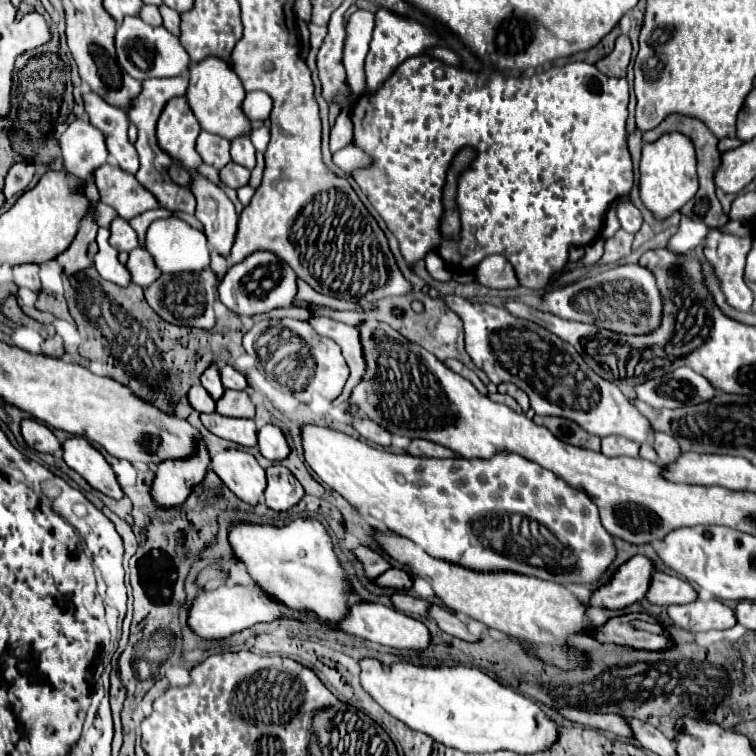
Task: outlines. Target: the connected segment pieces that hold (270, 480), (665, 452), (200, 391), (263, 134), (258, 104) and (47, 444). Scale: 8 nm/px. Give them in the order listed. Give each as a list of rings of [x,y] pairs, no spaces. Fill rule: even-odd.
[[[273,465],[267,469],[265,501],[271,509],[287,511],[289,507],[297,505],[301,497],[303,497],[303,487],[287,467]]]
[[[655,433],[655,437],[653,437],[653,449],[659,455],[659,459],[657,459],[659,463],[671,463],[671,459],[675,459],[677,455],[681,455],[679,445],[667,433]]]
[[[193,385],[191,387],[191,391],[189,391],[189,403],[199,413],[213,413],[215,411],[215,401],[211,399],[211,395],[201,385]]]
[[[259,127],[259,129],[253,129],[253,133],[251,133],[251,143],[255,145],[255,149],[257,151],[265,151],[265,147],[267,147],[267,143],[269,143],[269,127]]]
[[[251,91],[247,93],[247,99],[243,101],[243,111],[247,111],[247,115],[254,120],[266,120],[269,118],[271,111],[271,99],[267,99],[269,95],[263,91]]]
[[[25,419],[21,423],[21,435],[23,435],[25,443],[29,447],[33,447],[35,451],[53,455],[53,453],[57,453],[61,449],[61,443],[53,435],[53,431],[47,425],[43,425],[43,423],[35,421],[35,419]]]

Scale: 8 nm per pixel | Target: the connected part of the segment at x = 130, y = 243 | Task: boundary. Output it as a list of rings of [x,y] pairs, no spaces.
[[[117,217],[113,223],[111,223],[111,237],[109,237],[109,243],[117,249],[117,251],[133,251],[135,247],[139,247],[139,239],[137,239],[137,233],[131,229],[131,225]]]

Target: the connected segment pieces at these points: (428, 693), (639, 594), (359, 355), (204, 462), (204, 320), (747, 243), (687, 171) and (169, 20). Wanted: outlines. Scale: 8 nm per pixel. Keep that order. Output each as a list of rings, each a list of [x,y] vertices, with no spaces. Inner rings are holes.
[[[377,659],[361,661],[363,689],[395,719],[463,753],[515,751],[533,755],[559,741],[559,725],[531,699],[499,685],[475,667],[417,667],[395,663],[385,669]],[[413,683],[413,685],[411,685]]]
[[[635,555],[627,563],[619,567],[619,571],[613,575],[613,579],[603,585],[599,591],[593,593],[591,605],[601,605],[607,609],[623,609],[627,605],[633,605],[641,599],[645,599],[651,575],[653,575],[653,561],[645,555]]]
[[[313,317],[313,319],[309,319],[309,323],[319,335],[333,339],[341,347],[343,357],[349,365],[350,375],[347,385],[343,388],[342,394],[332,402],[334,407],[342,408],[343,402],[348,399],[349,393],[351,393],[351,387],[355,387],[355,383],[363,375],[363,351],[361,351],[357,327],[351,327],[351,325],[345,325],[345,323],[327,319],[327,317]]]
[[[197,439],[195,453],[185,459],[167,459],[159,465],[153,481],[153,499],[161,507],[175,507],[183,503],[191,489],[203,481],[209,467],[209,451],[203,439]]]
[[[211,269],[195,275],[161,275],[151,287],[147,287],[145,299],[157,315],[161,315],[165,321],[173,325],[211,329],[215,325],[215,315],[213,315],[215,285],[217,285],[217,279]]]
[[[711,229],[705,237],[705,259],[711,263],[713,267],[713,273],[715,277],[719,279],[719,287],[727,299],[727,303],[737,309],[737,311],[746,312],[751,310],[754,302],[754,294],[750,288],[746,285],[743,279],[743,267],[745,267],[745,257],[747,253],[751,251],[751,241],[753,241],[753,235],[747,235],[747,237],[737,237],[733,233],[725,233],[725,231],[719,231],[719,229]]]
[[[665,133],[663,137],[659,137],[655,143],[645,143],[643,147],[643,157],[641,157],[641,199],[643,203],[655,213],[655,217],[669,217],[673,211],[679,211],[699,189],[697,183],[697,159],[695,159],[695,147],[691,143],[689,137],[681,135],[681,133]]]
[[[161,5],[161,15],[163,15],[163,27],[167,31],[171,31],[175,37],[179,37],[179,13],[177,11],[171,11],[167,5]]]

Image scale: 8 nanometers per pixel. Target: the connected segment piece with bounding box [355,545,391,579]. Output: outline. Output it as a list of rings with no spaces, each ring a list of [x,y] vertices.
[[[359,545],[355,549],[355,555],[359,557],[359,561],[363,563],[365,571],[367,571],[367,577],[371,579],[377,579],[379,575],[383,575],[387,569],[391,569],[391,563],[385,555],[373,551],[371,547],[365,547],[365,545]]]

